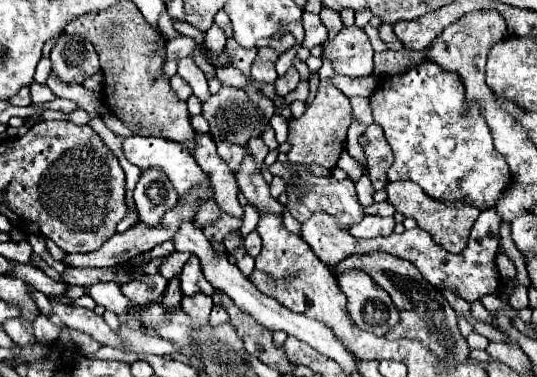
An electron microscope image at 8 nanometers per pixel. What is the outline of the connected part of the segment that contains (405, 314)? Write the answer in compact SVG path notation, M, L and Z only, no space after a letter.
M369 253L363 257L349 257L341 261L337 267L331 267L331 271L347 271L347 269L367 271L375 279L375 283L379 283L379 287L391 295L395 307L399 309L401 321L385 337L421 341L441 361L469 359L471 349L467 345L467 339L461 337L461 331L457 327L457 313L451 309L447 299L419 275L417 267L411 261L387 255L387 253Z

